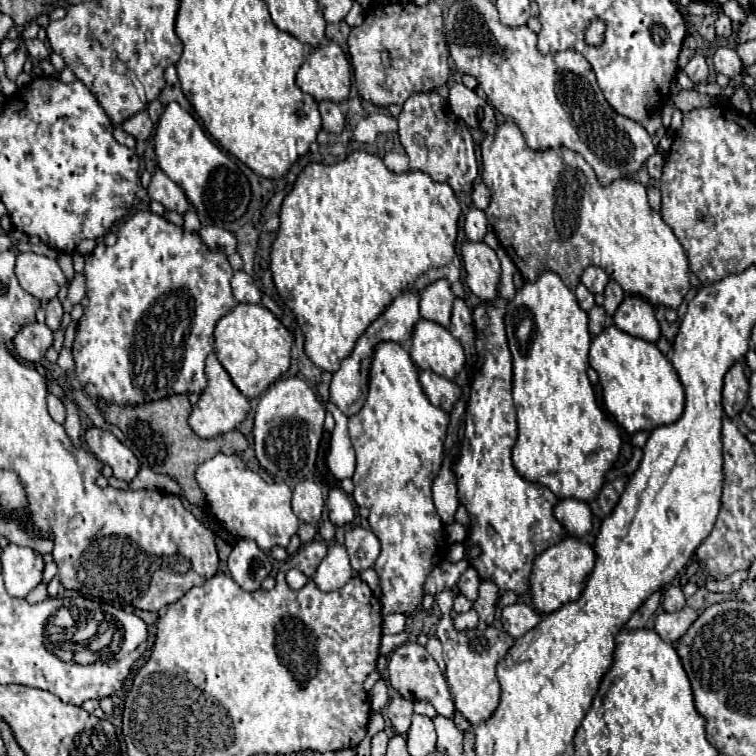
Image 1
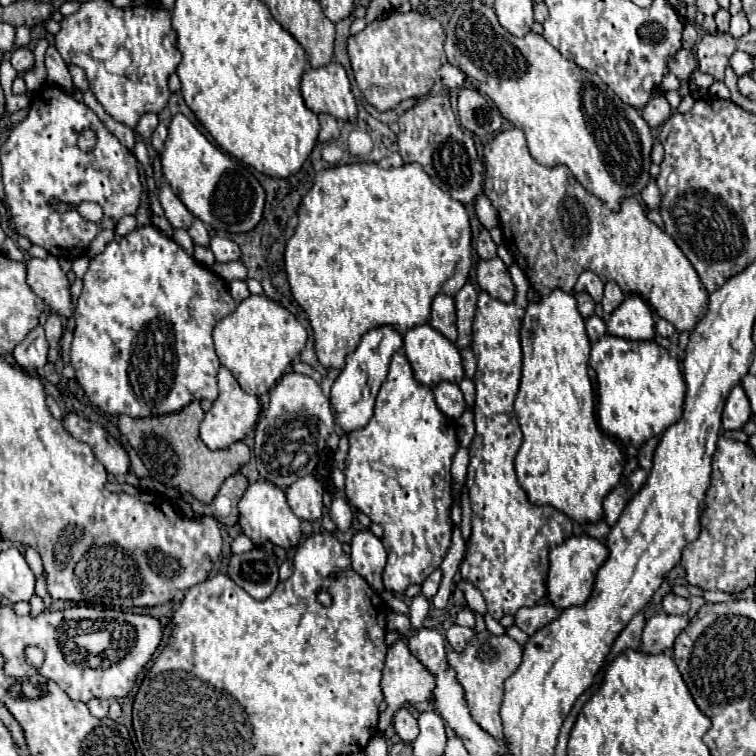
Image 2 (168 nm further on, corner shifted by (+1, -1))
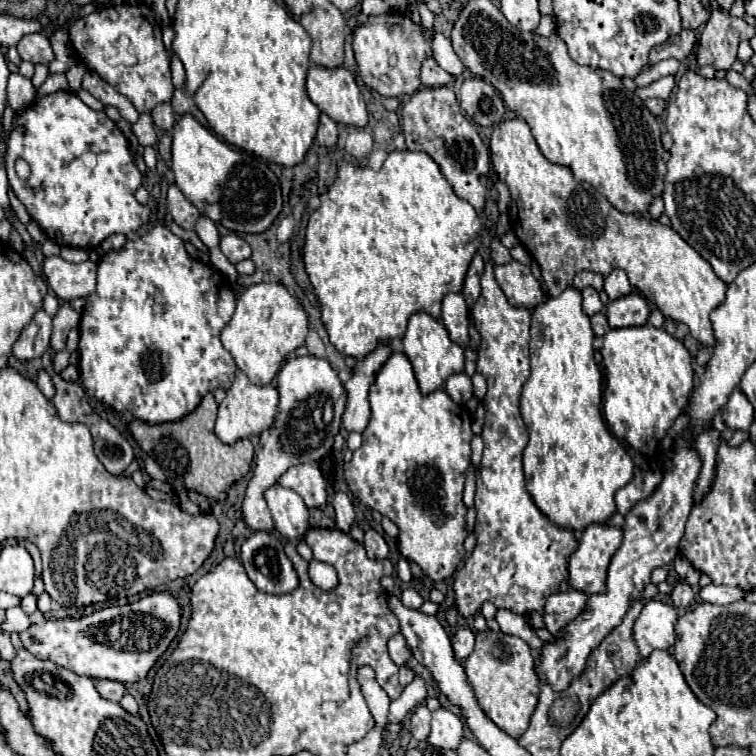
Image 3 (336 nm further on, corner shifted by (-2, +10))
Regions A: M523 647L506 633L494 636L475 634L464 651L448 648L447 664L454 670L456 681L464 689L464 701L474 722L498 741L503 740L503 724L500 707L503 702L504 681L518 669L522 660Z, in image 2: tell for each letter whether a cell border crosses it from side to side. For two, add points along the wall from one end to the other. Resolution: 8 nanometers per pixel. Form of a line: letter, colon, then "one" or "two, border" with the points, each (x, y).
A: one

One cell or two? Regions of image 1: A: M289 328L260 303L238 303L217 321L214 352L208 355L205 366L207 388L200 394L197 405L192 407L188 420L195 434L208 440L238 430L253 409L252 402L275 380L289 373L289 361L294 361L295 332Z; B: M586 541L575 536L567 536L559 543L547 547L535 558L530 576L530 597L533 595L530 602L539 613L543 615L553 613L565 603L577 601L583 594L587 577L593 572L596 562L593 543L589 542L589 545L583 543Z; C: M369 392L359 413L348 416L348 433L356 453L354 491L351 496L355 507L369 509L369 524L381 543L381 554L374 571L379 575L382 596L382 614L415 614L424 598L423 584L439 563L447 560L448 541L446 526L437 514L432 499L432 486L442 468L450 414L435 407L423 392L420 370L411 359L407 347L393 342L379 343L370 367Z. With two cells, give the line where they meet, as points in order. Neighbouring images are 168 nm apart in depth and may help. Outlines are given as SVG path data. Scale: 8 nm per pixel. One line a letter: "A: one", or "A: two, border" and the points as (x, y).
A: two, border (214, 352), (214, 355), (232, 382), (251, 402)
B: one
C: one

